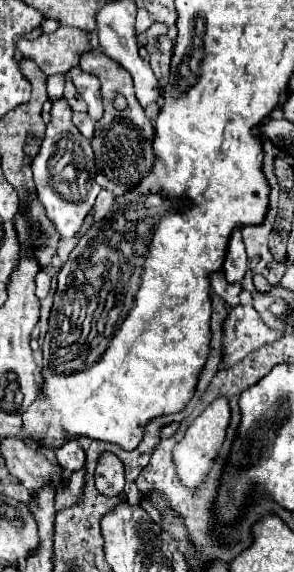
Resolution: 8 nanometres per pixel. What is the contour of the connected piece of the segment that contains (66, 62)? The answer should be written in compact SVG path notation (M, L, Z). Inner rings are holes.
M59 27L55 33L43 33L35 41L21 39L17 47L23 57L33 59L45 75L67 73L79 65L81 55L93 51L87 33L75 27Z

